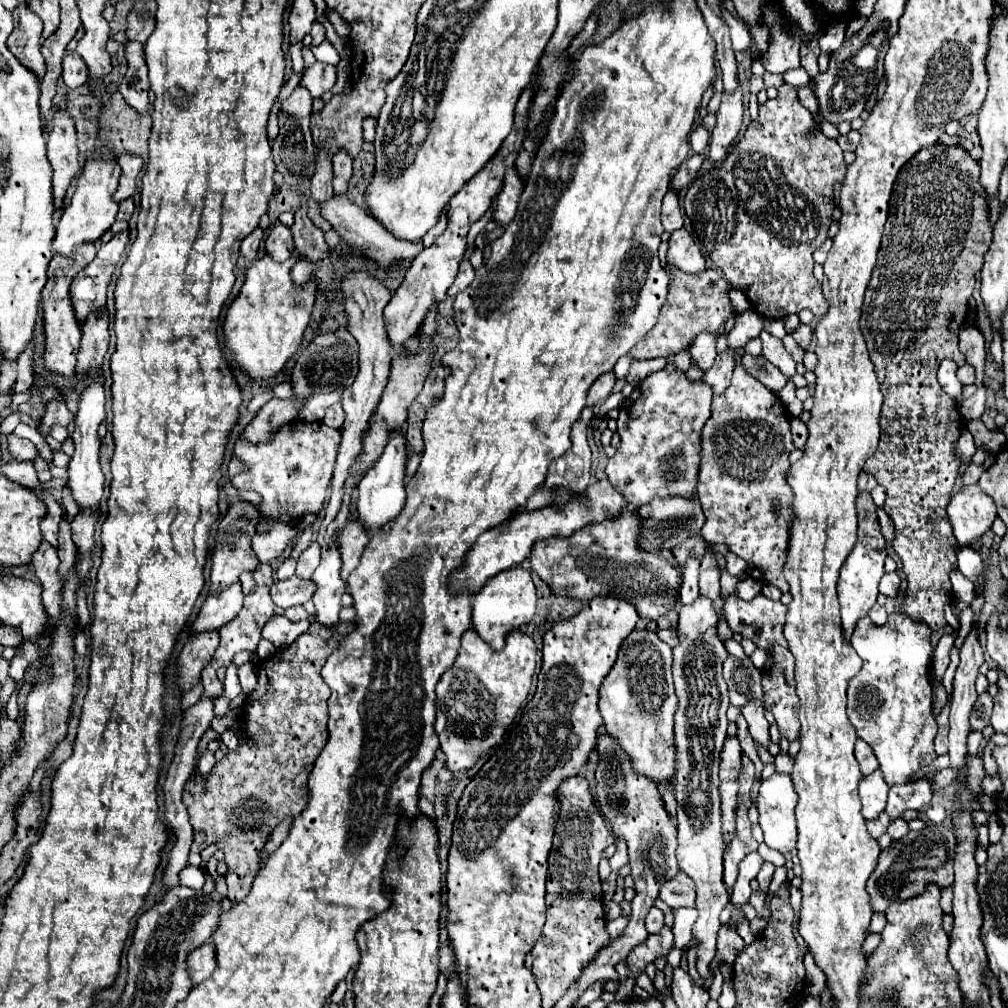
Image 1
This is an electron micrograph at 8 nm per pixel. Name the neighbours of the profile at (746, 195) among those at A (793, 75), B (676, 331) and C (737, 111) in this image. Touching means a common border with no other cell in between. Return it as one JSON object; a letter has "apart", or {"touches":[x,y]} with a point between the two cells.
{"A":{"touches":[790,85]},"B":{"touches":[722,274]},"C":{"touches":[726,155]}}

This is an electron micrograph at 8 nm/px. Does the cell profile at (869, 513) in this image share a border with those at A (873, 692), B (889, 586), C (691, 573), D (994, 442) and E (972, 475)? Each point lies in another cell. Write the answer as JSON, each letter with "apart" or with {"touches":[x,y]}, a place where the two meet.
{"A":{"touches":[855,627]},"B":{"touches":[879,582]},"C":"apart","D":"apart","E":"apart"}

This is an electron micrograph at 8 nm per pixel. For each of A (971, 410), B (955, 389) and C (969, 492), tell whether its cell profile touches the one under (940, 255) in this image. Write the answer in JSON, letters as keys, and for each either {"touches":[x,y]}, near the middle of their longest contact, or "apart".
{"A":{"touches":[960,414]},"B":{"touches":[937,378]},"C":{"touches":[950,523]}}

